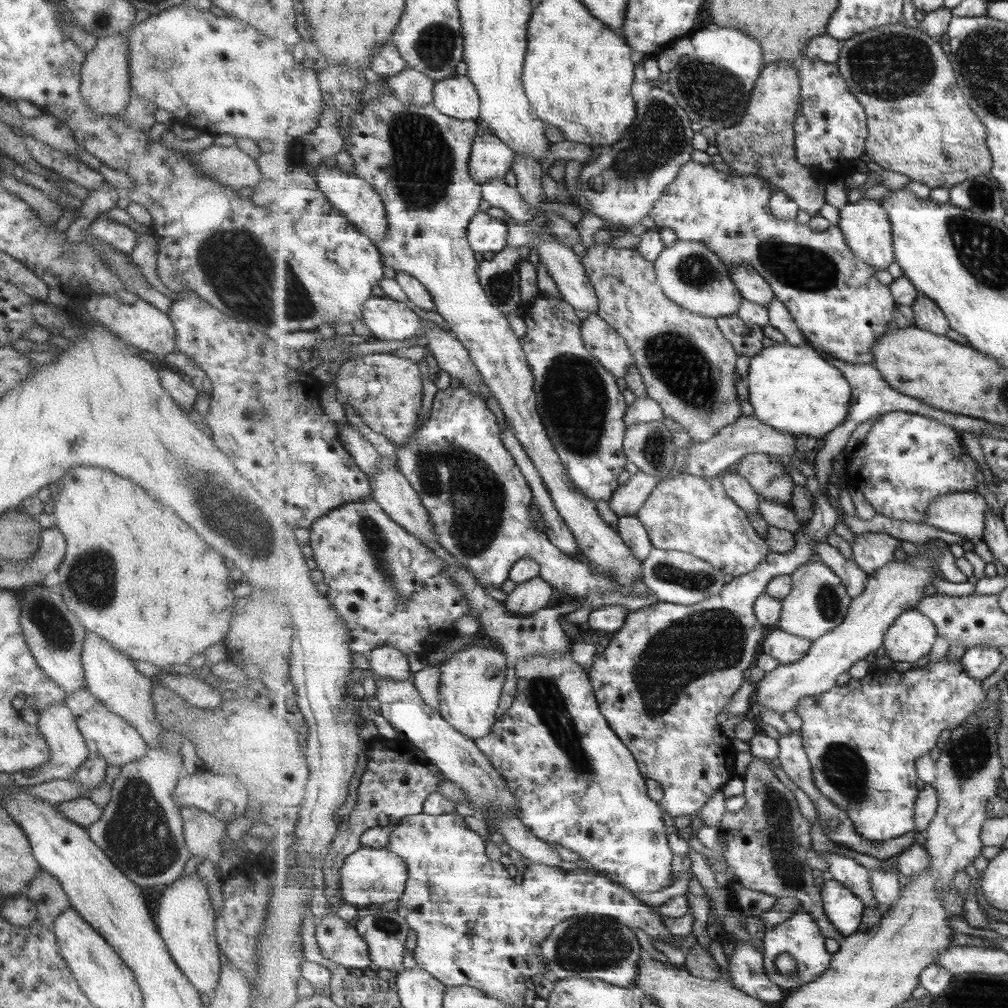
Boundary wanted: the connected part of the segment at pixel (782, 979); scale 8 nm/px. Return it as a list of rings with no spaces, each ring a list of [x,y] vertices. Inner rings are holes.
[[[803,906],[799,907],[785,922],[771,930],[767,929],[764,936],[764,966],[767,976],[784,990],[799,989],[817,980],[826,970],[830,969],[834,955],[827,952],[826,936],[813,915]],[[782,954],[790,954],[796,962],[796,975],[787,977],[778,969],[777,958]]]

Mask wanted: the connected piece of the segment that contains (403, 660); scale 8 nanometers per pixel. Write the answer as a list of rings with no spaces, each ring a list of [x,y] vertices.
[[[380,646],[369,654],[371,670],[385,679],[409,680],[414,672],[406,654],[393,646]]]

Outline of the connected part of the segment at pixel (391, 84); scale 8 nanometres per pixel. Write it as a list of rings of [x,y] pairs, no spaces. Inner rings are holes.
[[[408,66],[405,71],[399,73],[399,75],[394,75],[389,77],[387,82],[384,82],[394,95],[404,104],[405,107],[409,108],[411,105],[415,104],[418,106],[432,106],[434,102],[434,86],[436,80],[431,79],[431,77],[415,70],[412,66]]]

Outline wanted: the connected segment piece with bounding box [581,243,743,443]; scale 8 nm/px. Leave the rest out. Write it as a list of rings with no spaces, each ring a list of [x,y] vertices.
[[[594,243],[590,247],[586,246],[581,259],[600,300],[598,315],[611,323],[625,338],[647,385],[649,396],[663,407],[665,419],[679,422],[695,443],[707,442],[726,426],[739,421],[743,417],[735,386],[739,355],[723,335],[717,319],[693,314],[669,299],[657,281],[655,263],[649,262],[637,248],[612,248],[605,243]]]

